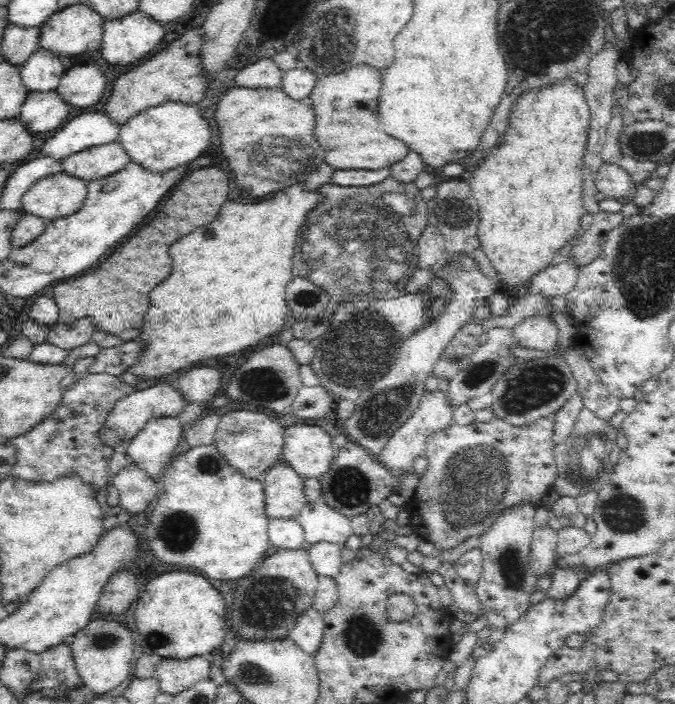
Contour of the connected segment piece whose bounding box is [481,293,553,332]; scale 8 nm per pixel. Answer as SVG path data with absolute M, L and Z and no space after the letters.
M530 293L529 295L519 296L518 302L510 306L506 316L490 316L481 322L483 332L488 332L491 328L511 328L518 326L527 316L536 313L548 313L552 317L550 305L547 299L540 294Z

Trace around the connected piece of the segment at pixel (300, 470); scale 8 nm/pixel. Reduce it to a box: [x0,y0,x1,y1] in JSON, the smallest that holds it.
[282,424,336,478]

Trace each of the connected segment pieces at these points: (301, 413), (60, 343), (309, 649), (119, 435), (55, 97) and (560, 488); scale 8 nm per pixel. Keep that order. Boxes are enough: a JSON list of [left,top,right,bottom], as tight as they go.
[[289,384,335,420],[47,316,96,350],[289,607,323,654],[100,383,188,447],[20,90,70,134],[550,407,621,499]]

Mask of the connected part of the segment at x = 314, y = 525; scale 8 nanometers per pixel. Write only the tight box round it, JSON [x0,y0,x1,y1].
[297,500,353,545]

